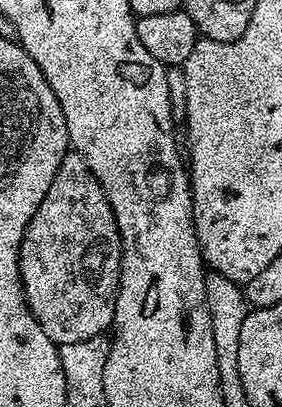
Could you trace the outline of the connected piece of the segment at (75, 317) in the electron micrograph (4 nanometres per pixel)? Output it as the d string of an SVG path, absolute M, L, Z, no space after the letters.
M73 150L67 151L66 157L60 162L60 170L56 170L52 178L52 186L48 186L48 194L44 202L40 202L34 217L28 222L22 245L18 247L18 269L22 275L22 291L26 294L26 304L36 318L36 322L40 322L44 334L48 334L48 338L52 338L54 344L61 346L72 342L82 342L111 331L114 323L114 303L118 297L118 280L122 276L122 236L118 232L118 223L106 191L100 186L100 182L94 176L94 171L88 166L88 162L84 162L80 153Z

